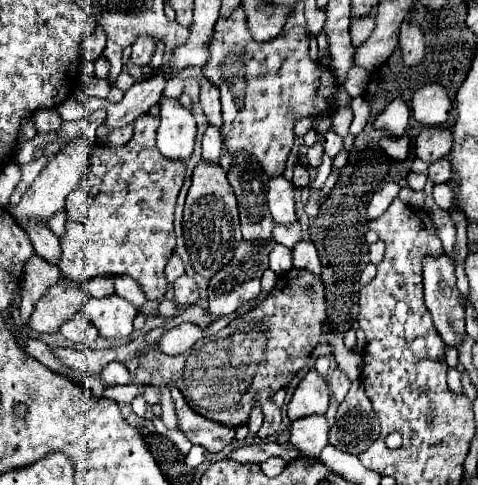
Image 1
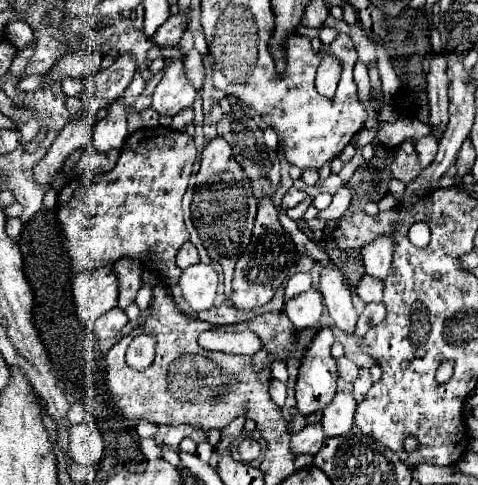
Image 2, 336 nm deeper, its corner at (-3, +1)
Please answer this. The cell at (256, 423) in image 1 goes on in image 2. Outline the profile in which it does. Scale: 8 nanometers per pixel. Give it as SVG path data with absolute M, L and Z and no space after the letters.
M272 378L272 380L270 380L270 396L272 396L272 400L274 400L278 406L282 406L284 400L286 400L286 384Z

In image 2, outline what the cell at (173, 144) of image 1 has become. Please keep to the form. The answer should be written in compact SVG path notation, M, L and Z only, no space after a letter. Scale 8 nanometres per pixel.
M176 46L162 48L162 58L170 60L168 68L164 70L164 76L154 92L152 108L158 114L170 114L176 116L180 110L190 108L196 98L194 86L190 86L186 74L184 74L184 52Z

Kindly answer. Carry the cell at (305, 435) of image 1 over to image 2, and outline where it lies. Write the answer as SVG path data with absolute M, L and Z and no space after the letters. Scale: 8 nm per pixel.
M338 392L332 402L324 408L322 426L326 436L340 436L352 430L354 426L354 412L356 412L356 398L350 392Z

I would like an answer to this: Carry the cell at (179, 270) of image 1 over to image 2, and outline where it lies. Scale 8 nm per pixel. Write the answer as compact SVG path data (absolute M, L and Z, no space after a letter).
M186 242L186 244L180 248L180 254L178 254L176 262L178 262L178 268L180 268L180 270L186 270L188 266L192 266L192 264L200 262L198 250L194 248L194 244L192 244L192 242Z

